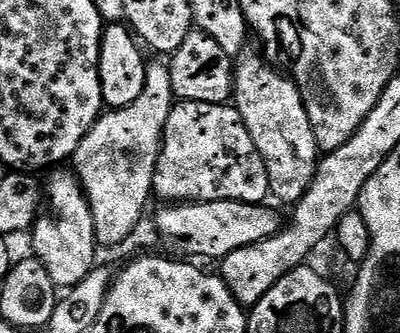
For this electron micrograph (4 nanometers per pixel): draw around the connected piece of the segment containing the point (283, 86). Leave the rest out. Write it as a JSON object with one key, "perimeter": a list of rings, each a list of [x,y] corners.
{"perimeter":[[[241,54],[234,63],[234,106],[266,165],[271,198],[295,205],[315,177],[318,148],[314,129],[295,81],[267,58],[248,54]]]}

